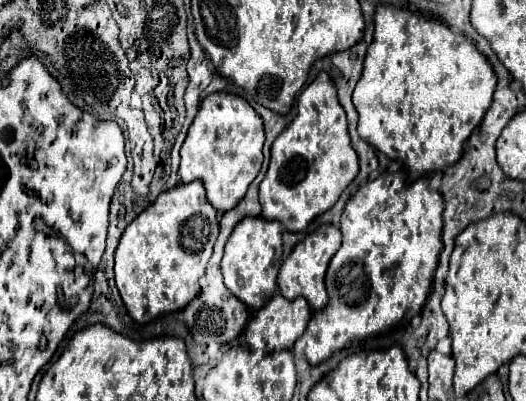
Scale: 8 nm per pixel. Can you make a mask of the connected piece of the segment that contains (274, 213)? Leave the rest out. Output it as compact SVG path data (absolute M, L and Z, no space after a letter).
M321 72L299 96L295 120L271 146L269 170L259 186L259 202L265 220L277 220L289 232L303 232L317 216L333 208L341 192L359 174L359 158L351 146L345 112L337 100L337 88Z

